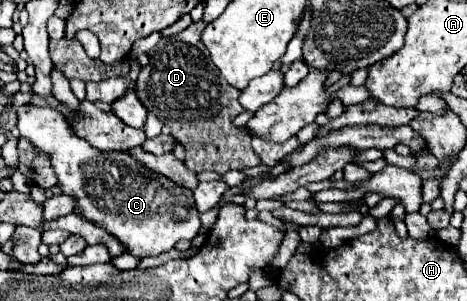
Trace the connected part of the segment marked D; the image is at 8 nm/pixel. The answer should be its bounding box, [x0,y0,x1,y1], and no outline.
[136,20,260,174]

